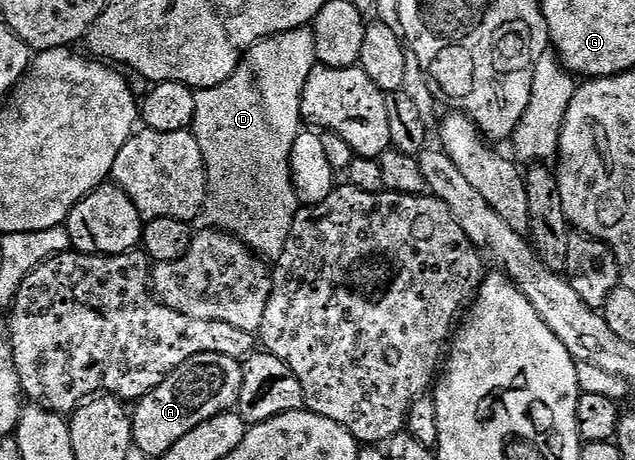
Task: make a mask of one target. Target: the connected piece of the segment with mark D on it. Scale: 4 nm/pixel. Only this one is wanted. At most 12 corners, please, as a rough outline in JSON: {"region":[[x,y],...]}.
{"region":[[311,29],[257,42],[190,127],[220,218],[261,256],[296,217]]}

